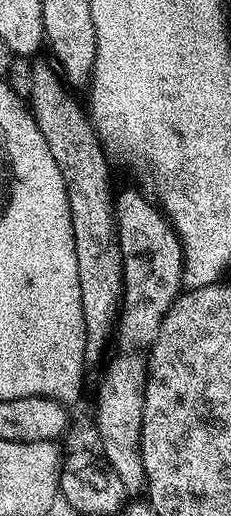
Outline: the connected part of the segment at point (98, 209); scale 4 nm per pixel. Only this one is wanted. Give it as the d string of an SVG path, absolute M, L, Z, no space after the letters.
M33 64L31 78L31 94L27 98L35 122L47 138L47 146L51 150L51 158L59 166L63 174L63 182L67 190L67 202L71 210L71 230L75 238L75 266L79 266L79 294L83 302L83 322L85 323L85 363L93 366L101 359L106 359L105 351L110 351L111 341L114 339L117 322L121 314L121 297L125 294L125 259L121 253L121 240L117 236L117 217L115 215L115 191L109 181L109 167L111 161L105 154L105 148L93 129L93 122L89 113L68 92L66 81L56 67L49 64Z

